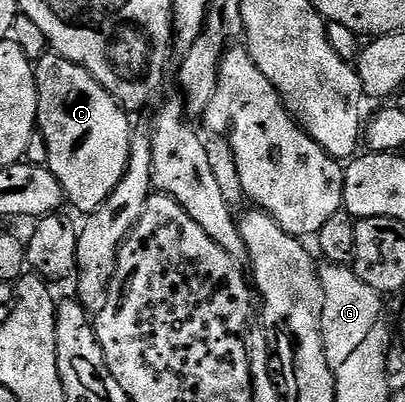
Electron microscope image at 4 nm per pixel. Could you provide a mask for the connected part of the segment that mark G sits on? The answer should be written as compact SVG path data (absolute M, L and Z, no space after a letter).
M328 263L319 273L324 292L324 316L321 321L324 352L329 366L335 370L359 348L364 337L382 319L384 299L377 290L359 280L352 267L348 265Z

